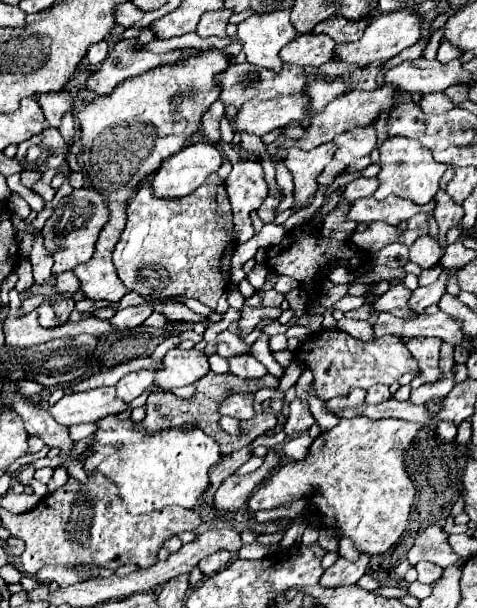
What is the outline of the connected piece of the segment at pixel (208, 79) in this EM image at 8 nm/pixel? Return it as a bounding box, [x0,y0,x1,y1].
[74,50,230,302]

